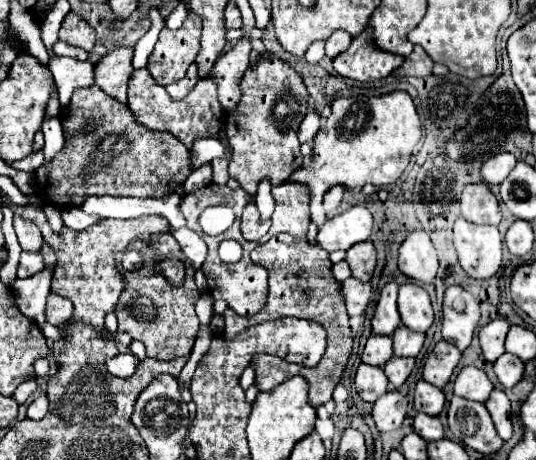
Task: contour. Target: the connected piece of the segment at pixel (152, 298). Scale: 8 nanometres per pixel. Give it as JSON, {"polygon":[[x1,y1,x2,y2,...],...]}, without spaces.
{"polygon":[[167,233,167,235,157,235,155,245,151,249,141,251,143,255,147,255,147,265,149,265,149,255,161,255,161,257,177,257,187,265,187,275,185,275,185,283,181,287,173,287,167,283,167,279,163,275,155,275,151,269,143,269,143,271,123,271,123,277,127,279,127,287,119,297,115,315,119,319,119,331,129,333,133,339,139,339,145,343,147,349,147,357,151,359,161,359,161,361,171,361,177,357,189,357,195,337,197,337,197,329,199,329,199,319,195,313,195,303,199,299,199,291,195,285,195,269,193,265,187,261,185,253,181,251,181,245,177,243,177,239]]}

